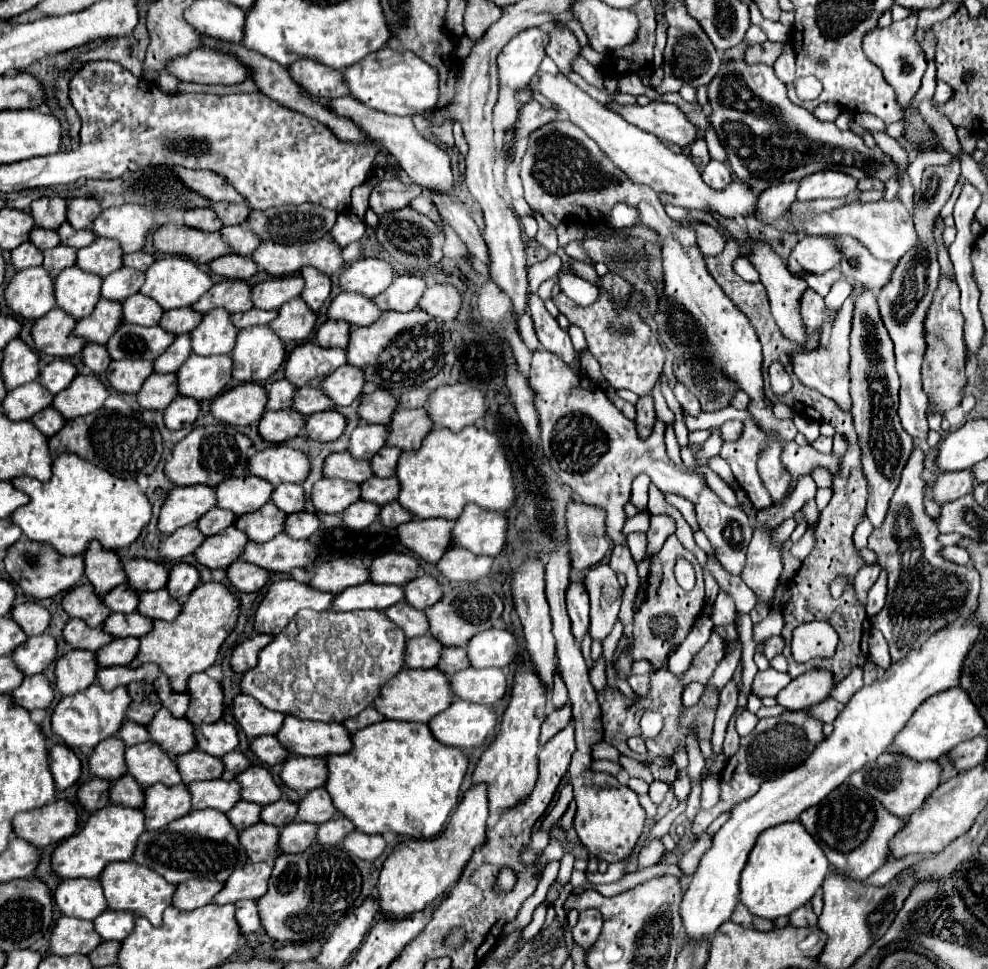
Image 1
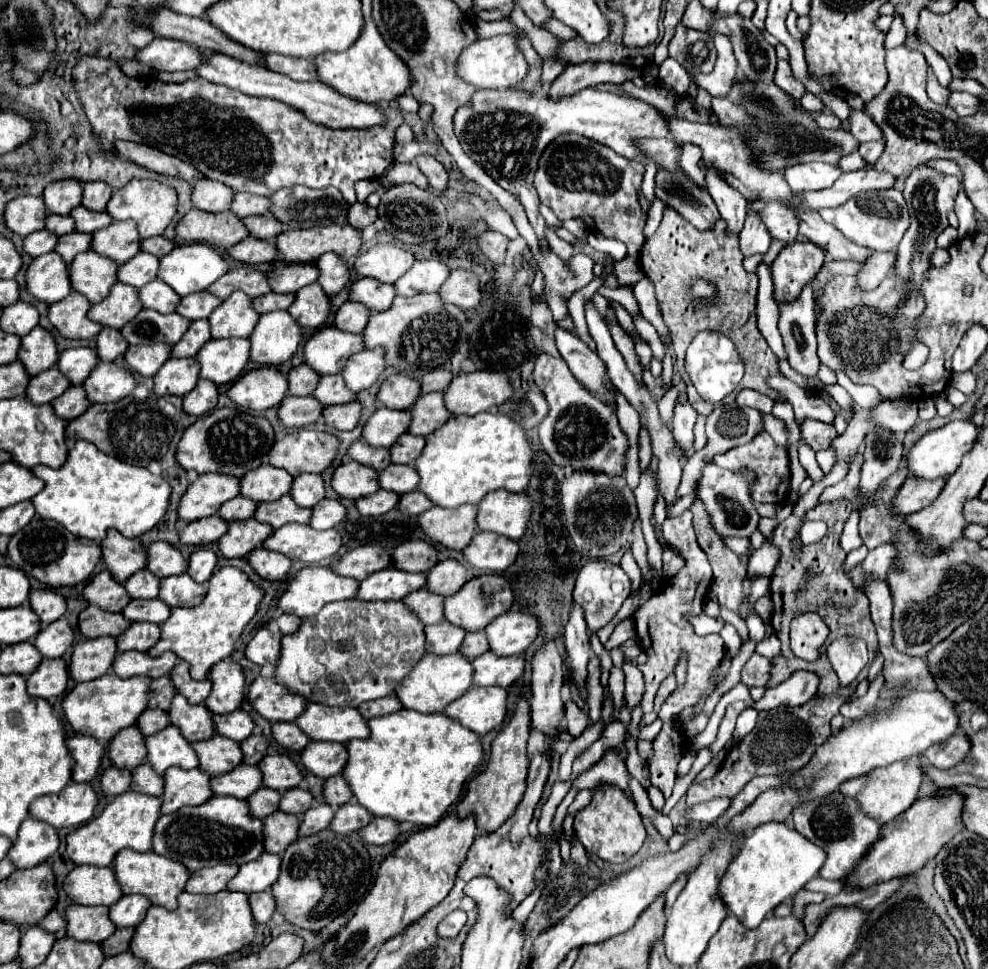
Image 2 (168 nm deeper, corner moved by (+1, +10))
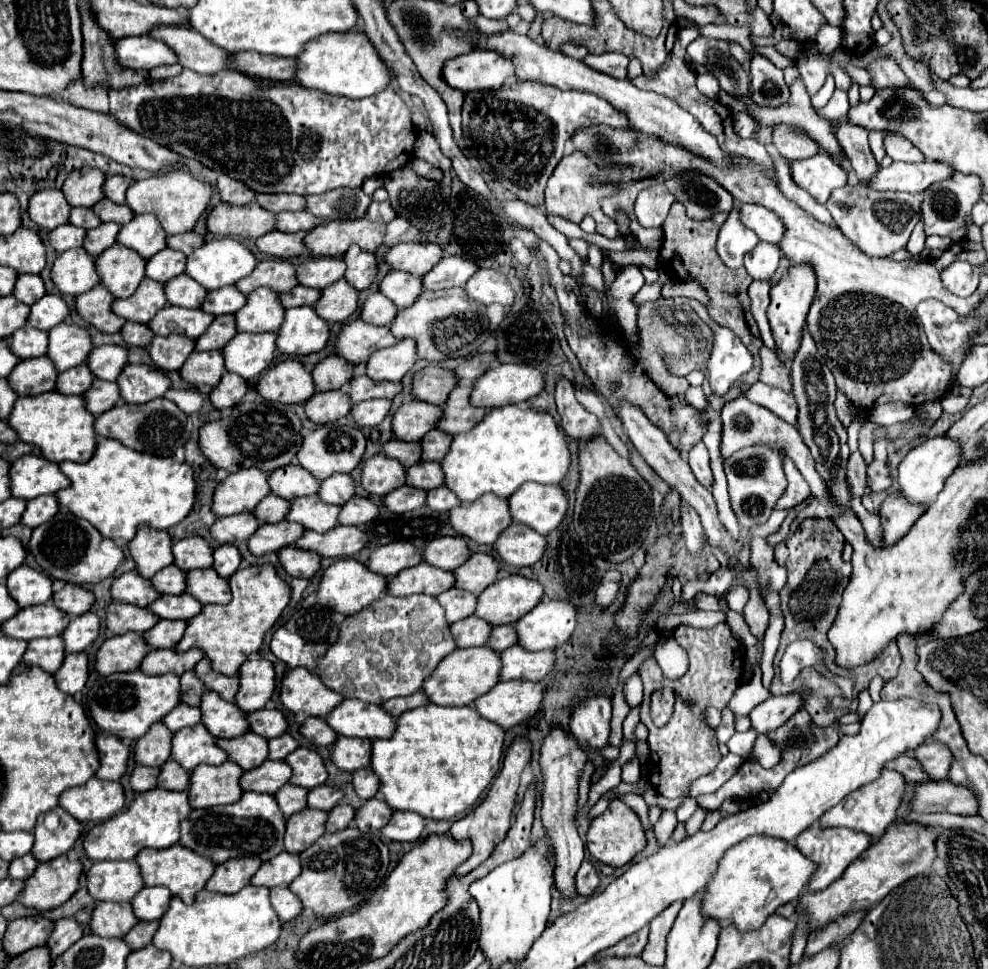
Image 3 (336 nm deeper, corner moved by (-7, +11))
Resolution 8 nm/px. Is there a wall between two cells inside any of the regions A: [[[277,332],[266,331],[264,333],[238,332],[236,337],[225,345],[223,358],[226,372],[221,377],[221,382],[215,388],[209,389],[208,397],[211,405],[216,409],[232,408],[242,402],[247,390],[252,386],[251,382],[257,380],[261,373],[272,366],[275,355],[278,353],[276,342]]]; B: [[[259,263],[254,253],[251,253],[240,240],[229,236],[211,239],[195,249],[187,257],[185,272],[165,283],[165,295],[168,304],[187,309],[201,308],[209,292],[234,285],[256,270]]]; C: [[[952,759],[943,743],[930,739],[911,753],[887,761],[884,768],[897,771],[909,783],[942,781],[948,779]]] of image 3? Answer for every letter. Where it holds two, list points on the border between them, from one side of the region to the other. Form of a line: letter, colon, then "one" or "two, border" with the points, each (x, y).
A: two, border (226, 372), (236, 372), (250, 382)
B: two, border (184, 274), (188, 274), (210, 291)
C: two, border (911, 753), (920, 767), (927, 780)

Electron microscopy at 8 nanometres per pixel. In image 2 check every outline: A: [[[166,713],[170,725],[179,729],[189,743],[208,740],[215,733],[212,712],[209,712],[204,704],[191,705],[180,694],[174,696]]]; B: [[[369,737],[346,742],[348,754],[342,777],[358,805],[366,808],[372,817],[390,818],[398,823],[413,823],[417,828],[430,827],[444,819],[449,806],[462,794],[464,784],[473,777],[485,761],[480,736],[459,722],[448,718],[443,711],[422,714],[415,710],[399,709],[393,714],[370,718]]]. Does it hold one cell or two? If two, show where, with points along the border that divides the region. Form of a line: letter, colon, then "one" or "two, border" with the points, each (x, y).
A: one
B: one

